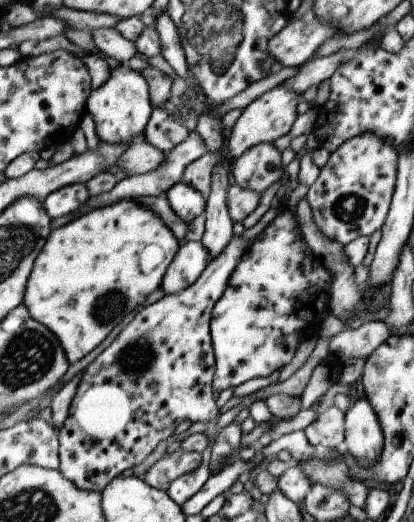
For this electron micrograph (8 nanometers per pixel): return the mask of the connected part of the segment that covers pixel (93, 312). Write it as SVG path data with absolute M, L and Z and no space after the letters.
M120 199L90 209L48 233L44 248L33 260L22 304L32 320L45 326L59 340L69 364L78 362L96 348L128 312L142 303L146 295L159 288L162 275L178 248L179 242L170 230L135 200Z

